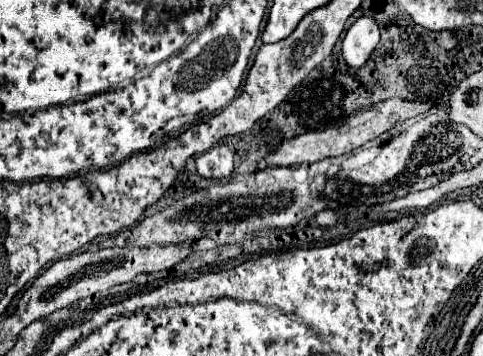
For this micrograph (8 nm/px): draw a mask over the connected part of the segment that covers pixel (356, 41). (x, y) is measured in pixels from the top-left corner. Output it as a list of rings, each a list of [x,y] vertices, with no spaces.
[[[359,17],[345,33],[341,55],[347,67],[359,69],[367,63],[369,55],[379,43],[379,27],[371,17]]]

